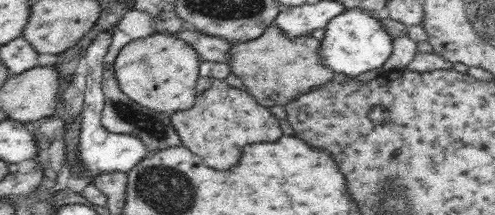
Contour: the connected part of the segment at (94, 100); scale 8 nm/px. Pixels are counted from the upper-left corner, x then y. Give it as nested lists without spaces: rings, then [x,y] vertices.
[[[100,33],[86,51],[88,64],[86,89],[84,91],[84,105],[79,116],[80,135],[78,135],[78,147],[76,147],[76,165],[70,169],[70,178],[83,179],[87,185],[102,174],[124,172],[128,173],[137,163],[140,163],[147,155],[148,150],[144,144],[136,139],[136,136],[110,133],[101,122],[101,113],[104,108],[105,95],[103,94],[103,68],[104,56],[111,42],[111,33]]]

